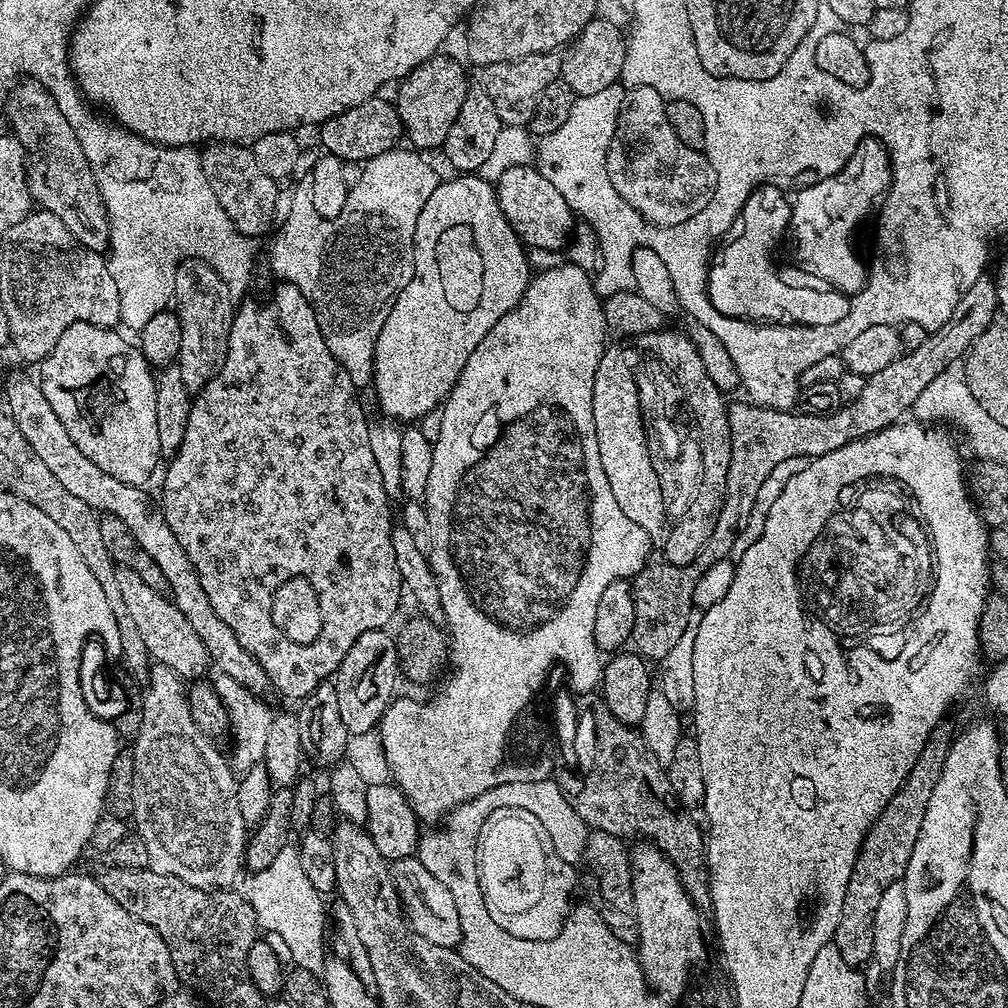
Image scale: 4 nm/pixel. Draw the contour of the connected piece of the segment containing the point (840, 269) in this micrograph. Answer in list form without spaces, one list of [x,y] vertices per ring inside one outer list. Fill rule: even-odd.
[[[864,142],[856,144],[856,148],[842,158],[840,170],[834,170],[832,178],[800,178],[800,188],[792,190],[786,196],[778,197],[779,207],[786,213],[786,230],[788,234],[782,234],[778,240],[774,240],[768,264],[784,286],[792,288],[804,288],[816,286],[828,292],[850,292],[852,302],[852,290],[856,290],[856,301],[860,301],[860,284],[862,284],[862,268],[856,264],[854,258],[850,258],[848,250],[848,232],[852,224],[858,220],[862,210],[866,210],[874,200],[880,198],[880,192],[894,182],[892,166],[888,160],[888,150],[884,150],[878,142]]]

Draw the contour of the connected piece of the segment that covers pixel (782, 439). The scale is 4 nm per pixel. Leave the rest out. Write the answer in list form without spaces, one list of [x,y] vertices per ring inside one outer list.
[[[988,274],[980,276],[978,282],[974,282],[974,286],[970,286],[970,290],[966,290],[966,294],[962,294],[958,306],[954,306],[954,314],[950,319],[941,328],[929,331],[922,346],[905,351],[894,362],[890,362],[890,366],[878,370],[878,374],[867,376],[862,394],[853,401],[841,403],[840,408],[834,410],[834,414],[829,416],[815,416],[799,410],[764,408],[761,404],[751,402],[743,402],[744,404],[729,403],[730,470],[726,474],[726,490],[722,493],[722,499],[718,504],[719,514],[716,525],[706,542],[706,546],[702,546],[702,550],[694,558],[694,562],[690,562],[686,566],[674,566],[669,560],[650,558],[644,563],[640,573],[632,577],[630,583],[634,598],[634,626],[630,640],[632,644],[636,643],[634,645],[635,651],[649,662],[659,662],[666,658],[666,654],[677,645],[678,638],[681,637],[682,630],[686,627],[690,610],[694,606],[692,598],[695,583],[712,563],[727,560],[731,557],[731,547],[738,534],[745,529],[746,522],[749,521],[750,510],[754,509],[754,500],[758,495],[758,490],[761,489],[763,482],[770,477],[771,471],[780,462],[796,457],[815,458],[825,456],[834,450],[842,450],[842,446],[846,446],[850,442],[872,436],[883,428],[889,428],[891,424],[901,423],[913,411],[915,402],[917,402],[922,390],[934,378],[937,378],[938,374],[949,371],[956,359],[957,363],[961,358],[967,356],[970,346],[997,319],[999,306],[997,281]]]

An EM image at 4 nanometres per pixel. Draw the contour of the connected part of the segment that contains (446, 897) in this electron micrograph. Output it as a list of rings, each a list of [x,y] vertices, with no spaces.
[[[415,855],[401,860],[391,861],[392,881],[396,884],[396,893],[400,895],[400,906],[408,921],[408,925],[426,942],[434,942],[434,946],[456,948],[460,943],[462,926],[458,918],[458,906],[454,902],[454,894]]]

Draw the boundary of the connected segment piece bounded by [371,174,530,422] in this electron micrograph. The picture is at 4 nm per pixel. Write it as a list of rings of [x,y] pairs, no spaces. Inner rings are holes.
[[[456,174],[453,177],[453,180],[441,179],[434,194],[426,198],[426,206],[422,206],[422,214],[418,214],[418,222],[414,226],[414,238],[412,239],[412,277],[406,281],[403,290],[396,293],[396,299],[392,301],[388,309],[386,322],[378,334],[378,342],[374,350],[371,387],[376,388],[376,400],[380,403],[381,410],[385,412],[383,415],[396,422],[419,421],[428,412],[439,409],[443,405],[448,395],[452,393],[452,387],[456,385],[458,374],[462,374],[462,366],[466,366],[466,358],[470,358],[474,346],[478,346],[478,342],[486,338],[486,334],[494,326],[494,322],[498,322],[498,318],[505,316],[518,304],[530,279],[528,260],[524,257],[525,245],[510,226],[510,222],[506,222],[496,201],[495,187],[489,181],[487,184],[482,178],[483,175],[480,174]]]

